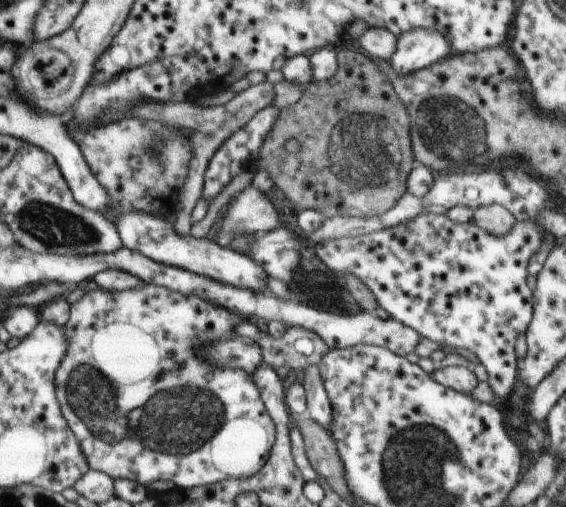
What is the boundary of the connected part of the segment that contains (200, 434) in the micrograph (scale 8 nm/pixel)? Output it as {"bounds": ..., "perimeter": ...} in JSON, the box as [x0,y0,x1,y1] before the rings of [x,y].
{"bounds":[57,283,275,490],"perimeter":[[[145,283],[124,291],[106,291],[101,288],[89,291],[80,301],[71,305],[70,317],[71,320],[67,324],[73,326],[73,346],[69,346],[69,352],[61,364],[61,372],[57,372],[57,394],[61,400],[64,417],[80,438],[91,469],[103,471],[115,480],[127,478],[145,489],[158,481],[167,481],[175,488],[189,490],[225,479],[249,478],[264,466],[275,442],[275,422],[265,410],[251,374],[241,369],[212,365],[202,357],[202,349],[212,341],[224,341],[235,337],[233,328],[244,320],[237,313],[228,311],[221,305],[211,304],[197,295],[187,296],[164,286]]]}

